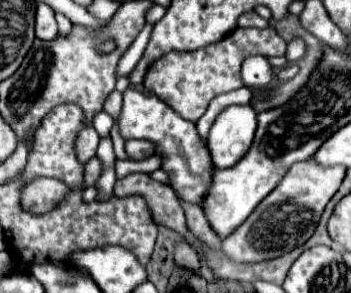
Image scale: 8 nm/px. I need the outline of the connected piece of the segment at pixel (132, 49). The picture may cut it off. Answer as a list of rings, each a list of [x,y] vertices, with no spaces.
[[[147,24],[145,30],[139,32],[139,36],[133,40],[133,44],[129,46],[129,50],[121,56],[121,60],[119,60],[119,64],[117,64],[117,78],[123,78],[125,74],[129,74],[129,72],[135,68],[135,64],[139,62],[145,46],[147,46],[147,42],[149,42],[151,28],[153,28],[153,26]]]

